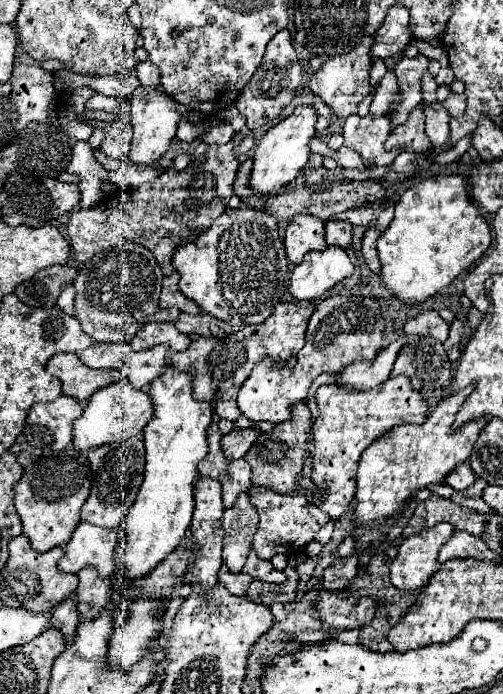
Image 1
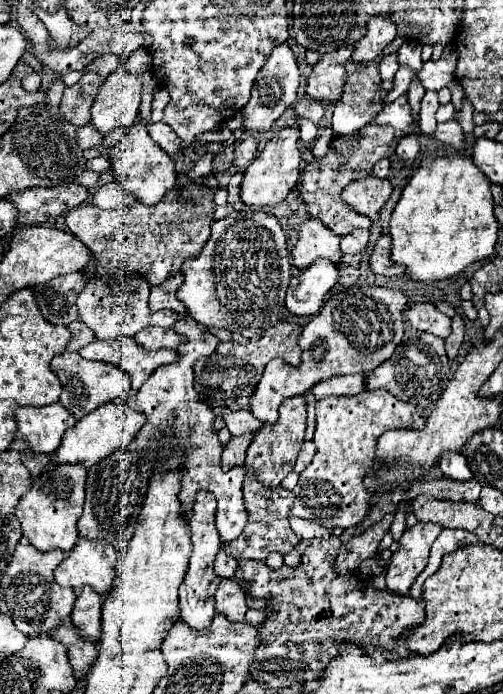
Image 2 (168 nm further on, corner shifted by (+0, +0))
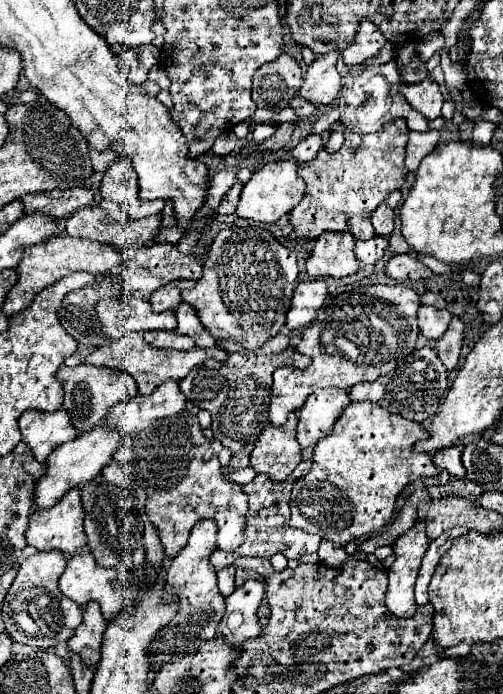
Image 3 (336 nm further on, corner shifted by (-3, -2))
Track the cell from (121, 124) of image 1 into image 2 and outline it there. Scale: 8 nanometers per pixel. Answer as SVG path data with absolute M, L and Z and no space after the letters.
M120 60L116 72L112 72L92 106L92 124L100 134L108 136L116 126L130 126L138 118L142 98L142 82L138 76L126 72L126 60Z

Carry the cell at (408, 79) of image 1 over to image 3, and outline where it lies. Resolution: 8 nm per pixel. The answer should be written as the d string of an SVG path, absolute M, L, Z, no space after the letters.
M393 120L375 134L355 134L345 130L341 150L329 154L319 150L317 158L299 164L299 176L305 180L307 190L303 200L291 210L291 224L301 238L317 238L321 232L349 232L355 240L369 240L375 232L369 214L392 191L405 182L405 146L409 128L405 120Z

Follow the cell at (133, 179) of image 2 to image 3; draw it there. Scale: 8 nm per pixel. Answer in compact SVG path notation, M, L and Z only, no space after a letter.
M117 156L101 180L101 196L119 202L129 218L147 218L165 208L165 200L141 200L137 196L137 174L129 168L129 160Z

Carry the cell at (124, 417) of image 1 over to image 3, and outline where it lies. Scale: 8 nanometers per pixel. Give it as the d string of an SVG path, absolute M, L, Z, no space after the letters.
M101 422L101 424L97 424L97 428L83 432L75 440L65 442L61 448L55 448L47 458L47 474L35 486L35 496L33 496L35 506L39 506L39 508L55 506L61 500L61 496L67 494L69 488L81 486L83 482L97 476L97 472L101 472L101 468L109 464L109 460L113 458L113 452L117 452L117 448L119 448L119 444L121 444L121 436L117 436L117 432L113 432L113 430L107 430L105 422Z

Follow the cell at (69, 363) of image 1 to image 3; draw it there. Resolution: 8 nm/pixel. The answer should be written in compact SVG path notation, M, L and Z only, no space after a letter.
M79 364L73 368L61 366L57 372L57 378L65 390L63 408L67 410L73 426L79 432L91 430L95 424L99 424L99 420L103 420L107 416L111 406L137 396L137 384L129 374L125 374L121 370L105 368L105 366L91 366L91 364Z

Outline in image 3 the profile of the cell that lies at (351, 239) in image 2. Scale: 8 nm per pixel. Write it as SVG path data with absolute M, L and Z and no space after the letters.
M373 236L363 242L355 242L355 256L361 264L375 264L389 246L389 240L385 236Z

